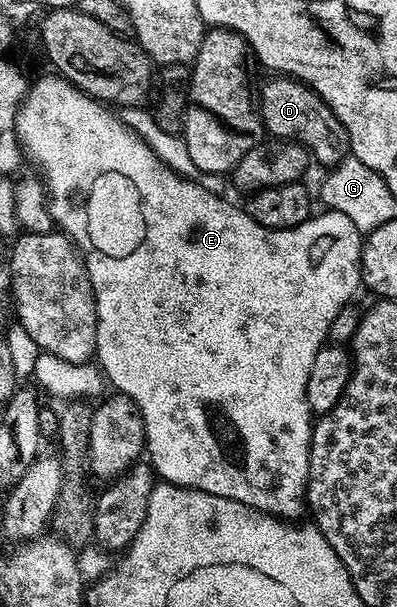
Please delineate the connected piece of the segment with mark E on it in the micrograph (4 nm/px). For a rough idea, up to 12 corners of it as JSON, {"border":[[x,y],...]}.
{"border":[[57,74],[16,126],[165,483],[304,512],[342,213],[259,228]]}

